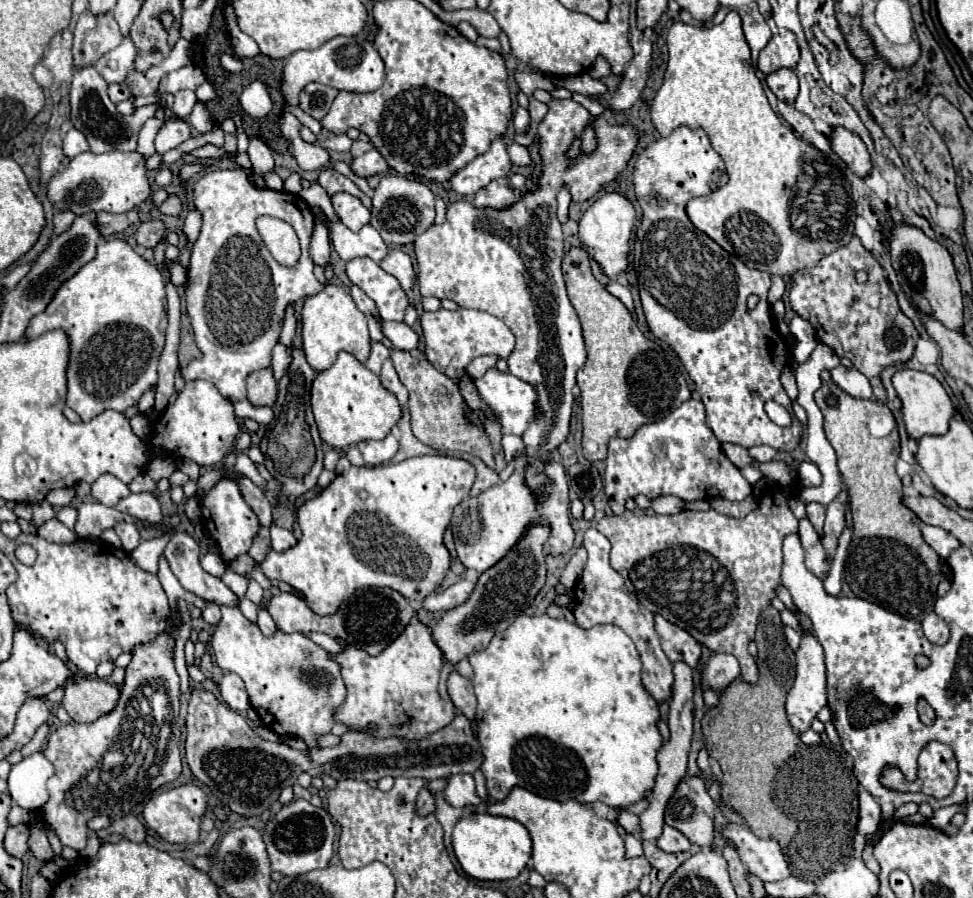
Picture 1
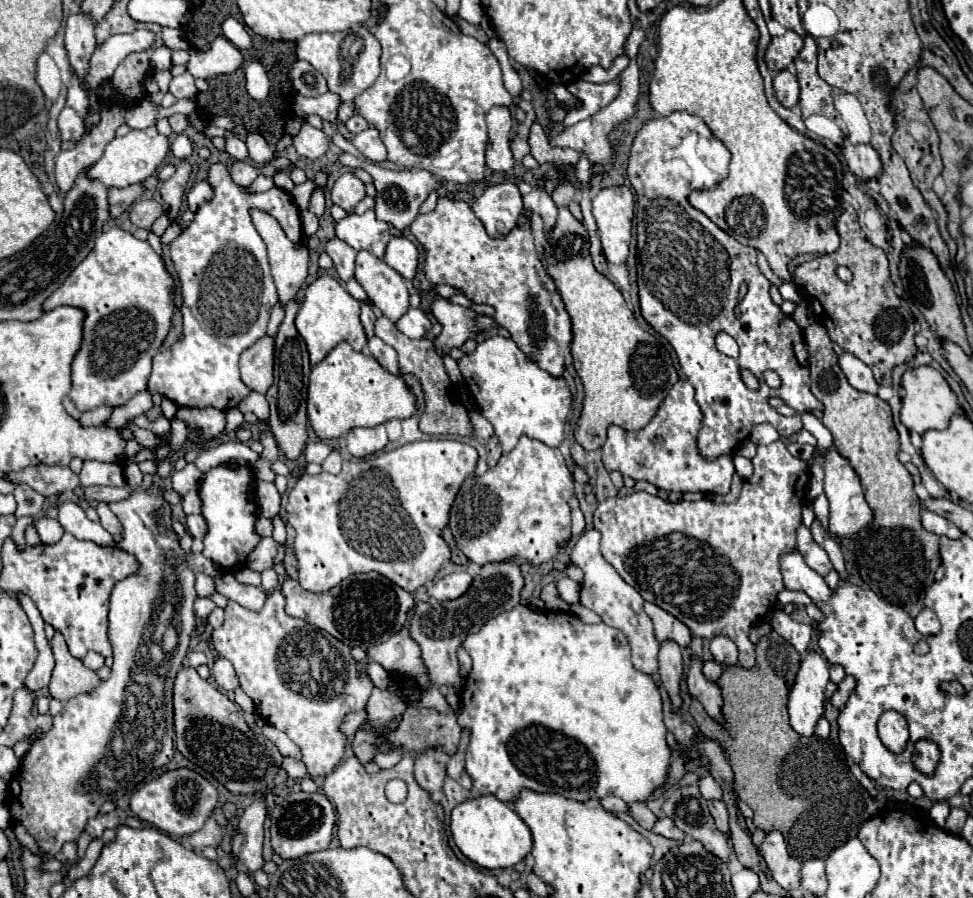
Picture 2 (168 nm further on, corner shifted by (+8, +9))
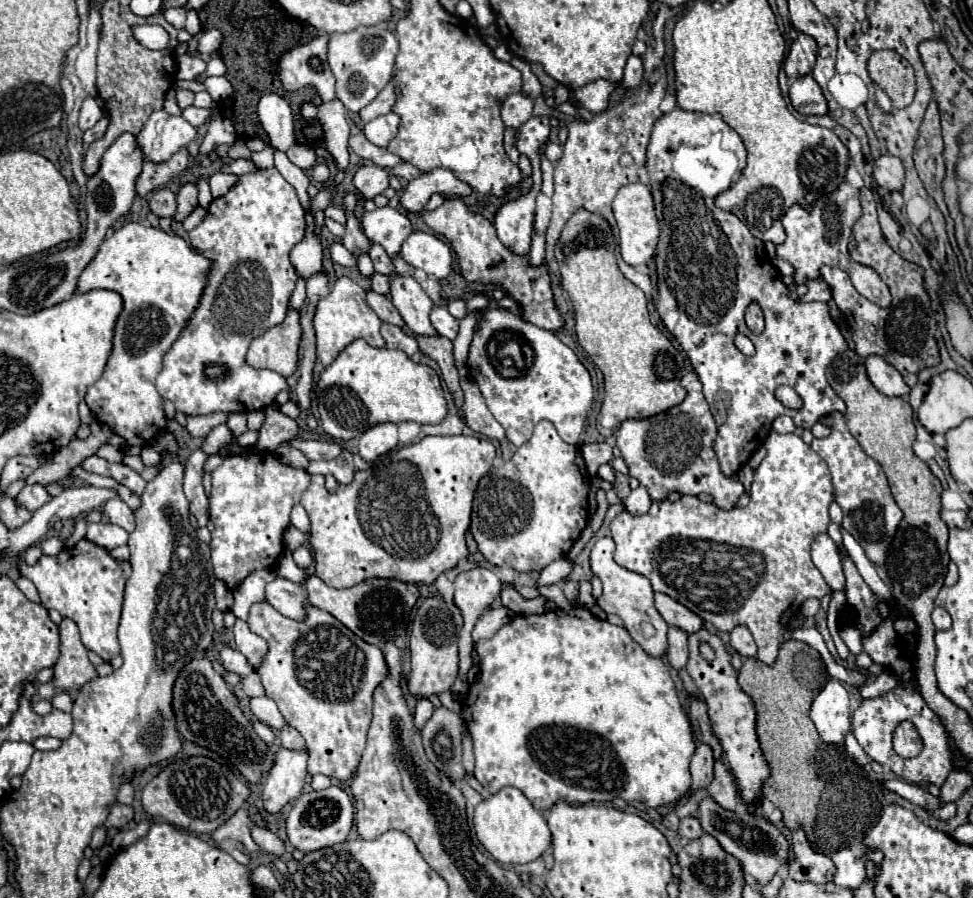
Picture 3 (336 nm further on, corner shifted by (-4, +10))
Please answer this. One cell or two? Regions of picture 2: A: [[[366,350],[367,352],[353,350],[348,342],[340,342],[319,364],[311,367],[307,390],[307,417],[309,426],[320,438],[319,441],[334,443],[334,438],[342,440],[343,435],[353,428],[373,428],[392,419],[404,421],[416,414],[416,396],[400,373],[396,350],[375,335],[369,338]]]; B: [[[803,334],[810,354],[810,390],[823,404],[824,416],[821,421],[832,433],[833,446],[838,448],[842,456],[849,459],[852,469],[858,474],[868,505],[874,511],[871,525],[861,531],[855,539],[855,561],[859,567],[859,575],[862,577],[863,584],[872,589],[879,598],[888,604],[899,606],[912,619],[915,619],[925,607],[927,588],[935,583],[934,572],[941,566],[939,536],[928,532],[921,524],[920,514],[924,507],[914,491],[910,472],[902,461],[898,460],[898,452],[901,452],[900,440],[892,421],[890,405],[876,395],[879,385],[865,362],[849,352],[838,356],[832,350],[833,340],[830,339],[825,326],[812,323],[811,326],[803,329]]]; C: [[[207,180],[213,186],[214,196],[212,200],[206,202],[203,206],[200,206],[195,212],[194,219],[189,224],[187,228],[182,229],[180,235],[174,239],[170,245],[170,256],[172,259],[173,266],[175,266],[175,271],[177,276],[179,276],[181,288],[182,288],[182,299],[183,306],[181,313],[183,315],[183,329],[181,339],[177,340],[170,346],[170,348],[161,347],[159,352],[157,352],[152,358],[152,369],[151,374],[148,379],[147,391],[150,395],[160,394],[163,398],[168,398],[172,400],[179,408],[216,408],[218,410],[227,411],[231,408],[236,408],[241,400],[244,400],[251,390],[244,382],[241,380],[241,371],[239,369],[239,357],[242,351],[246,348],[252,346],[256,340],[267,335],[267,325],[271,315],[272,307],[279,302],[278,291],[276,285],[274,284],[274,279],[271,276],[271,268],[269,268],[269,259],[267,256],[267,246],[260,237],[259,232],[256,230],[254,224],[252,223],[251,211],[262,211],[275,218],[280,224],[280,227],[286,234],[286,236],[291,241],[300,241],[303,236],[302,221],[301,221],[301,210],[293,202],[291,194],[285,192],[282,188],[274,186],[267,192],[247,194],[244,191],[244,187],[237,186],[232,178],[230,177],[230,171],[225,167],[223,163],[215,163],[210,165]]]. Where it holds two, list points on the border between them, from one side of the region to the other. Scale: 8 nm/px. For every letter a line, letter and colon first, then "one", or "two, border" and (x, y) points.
A: two, border (367, 351), (385, 368), (394, 374), (400, 375)
B: two, border (839, 356), (838, 364), (847, 380), (857, 389), (875, 395)
C: one

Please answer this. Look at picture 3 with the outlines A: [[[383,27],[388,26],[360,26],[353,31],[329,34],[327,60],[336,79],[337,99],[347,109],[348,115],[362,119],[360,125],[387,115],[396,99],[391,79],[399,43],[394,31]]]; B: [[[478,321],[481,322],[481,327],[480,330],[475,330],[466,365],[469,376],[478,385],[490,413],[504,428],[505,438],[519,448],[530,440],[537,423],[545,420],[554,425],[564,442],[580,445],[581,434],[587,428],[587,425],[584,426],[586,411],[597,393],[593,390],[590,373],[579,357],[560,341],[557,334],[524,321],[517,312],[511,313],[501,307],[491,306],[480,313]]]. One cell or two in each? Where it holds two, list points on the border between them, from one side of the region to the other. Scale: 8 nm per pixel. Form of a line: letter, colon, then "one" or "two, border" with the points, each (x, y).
A: two, border (390, 82), (373, 99), (356, 115)
B: one

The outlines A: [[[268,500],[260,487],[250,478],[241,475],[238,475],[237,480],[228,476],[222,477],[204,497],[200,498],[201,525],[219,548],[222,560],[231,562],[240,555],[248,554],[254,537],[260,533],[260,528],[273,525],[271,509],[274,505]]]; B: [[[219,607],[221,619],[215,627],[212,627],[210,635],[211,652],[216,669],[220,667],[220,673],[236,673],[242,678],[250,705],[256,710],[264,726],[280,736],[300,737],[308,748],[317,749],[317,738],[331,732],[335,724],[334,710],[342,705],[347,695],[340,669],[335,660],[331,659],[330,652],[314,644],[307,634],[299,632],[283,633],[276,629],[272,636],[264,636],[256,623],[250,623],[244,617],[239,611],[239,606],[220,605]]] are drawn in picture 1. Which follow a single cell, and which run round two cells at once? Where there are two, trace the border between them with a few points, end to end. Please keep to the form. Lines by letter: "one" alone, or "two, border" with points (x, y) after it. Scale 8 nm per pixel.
A: two, border (237, 480), (241, 497), (253, 511), (262, 526)
B: one

